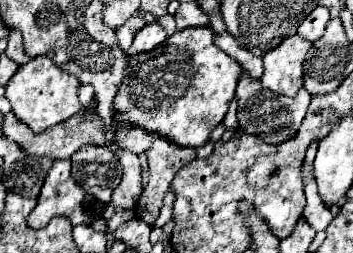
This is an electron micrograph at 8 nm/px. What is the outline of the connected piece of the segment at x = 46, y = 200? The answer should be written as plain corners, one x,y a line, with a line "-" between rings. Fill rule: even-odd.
55,160
41,188
39,202
29,214
27,222
31,222
35,228
43,228
55,214
67,214
73,226
91,224
93,218
87,210
83,210
83,198
85,192
77,186
71,175
71,160

